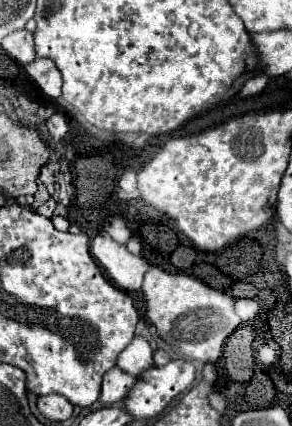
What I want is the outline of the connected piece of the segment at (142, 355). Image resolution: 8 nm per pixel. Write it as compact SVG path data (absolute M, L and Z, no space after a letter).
M135 337L125 351L119 355L117 359L117 367L133 377L139 377L143 371L147 371L149 367L153 367L153 351L149 347L149 343L141 337Z

